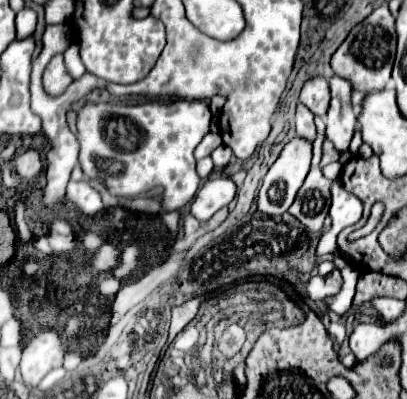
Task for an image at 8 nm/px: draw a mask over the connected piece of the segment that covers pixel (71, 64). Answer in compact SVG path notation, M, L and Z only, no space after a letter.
M70 44L70 48L64 52L64 66L66 66L66 72L72 76L72 80L82 78L86 72L86 68L82 66L82 60L78 56L78 48L74 44Z

